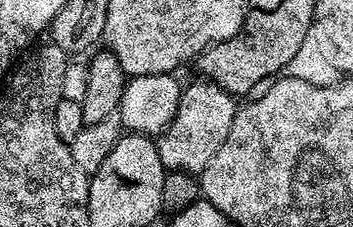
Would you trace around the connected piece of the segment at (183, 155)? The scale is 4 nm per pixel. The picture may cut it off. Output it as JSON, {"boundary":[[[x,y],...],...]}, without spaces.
{"boundary":[[[197,78],[194,84],[186,83],[181,89],[175,118],[155,140],[161,165],[166,170],[200,174],[215,150],[223,146],[223,138],[227,138],[227,130],[231,130],[238,107],[238,101],[211,80]]]}

